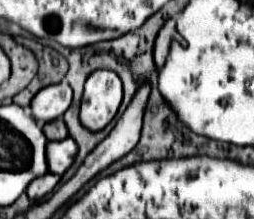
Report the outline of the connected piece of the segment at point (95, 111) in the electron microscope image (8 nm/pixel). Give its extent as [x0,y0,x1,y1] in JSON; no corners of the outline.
[81,69,123,131]

